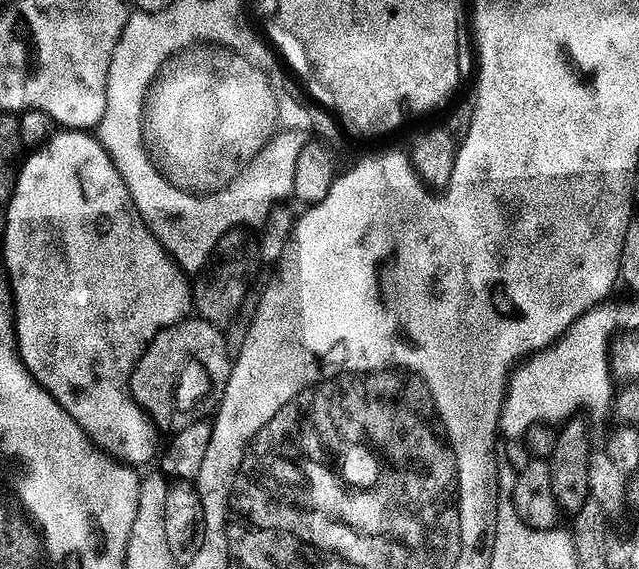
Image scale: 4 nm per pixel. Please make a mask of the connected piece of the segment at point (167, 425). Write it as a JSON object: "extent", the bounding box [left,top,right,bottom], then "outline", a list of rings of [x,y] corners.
{"extent":[128,317,231,433],"outline":[[[187,317],[152,337],[132,369],[128,386],[155,428],[173,433],[217,412],[231,366],[223,328],[201,317]]]}

